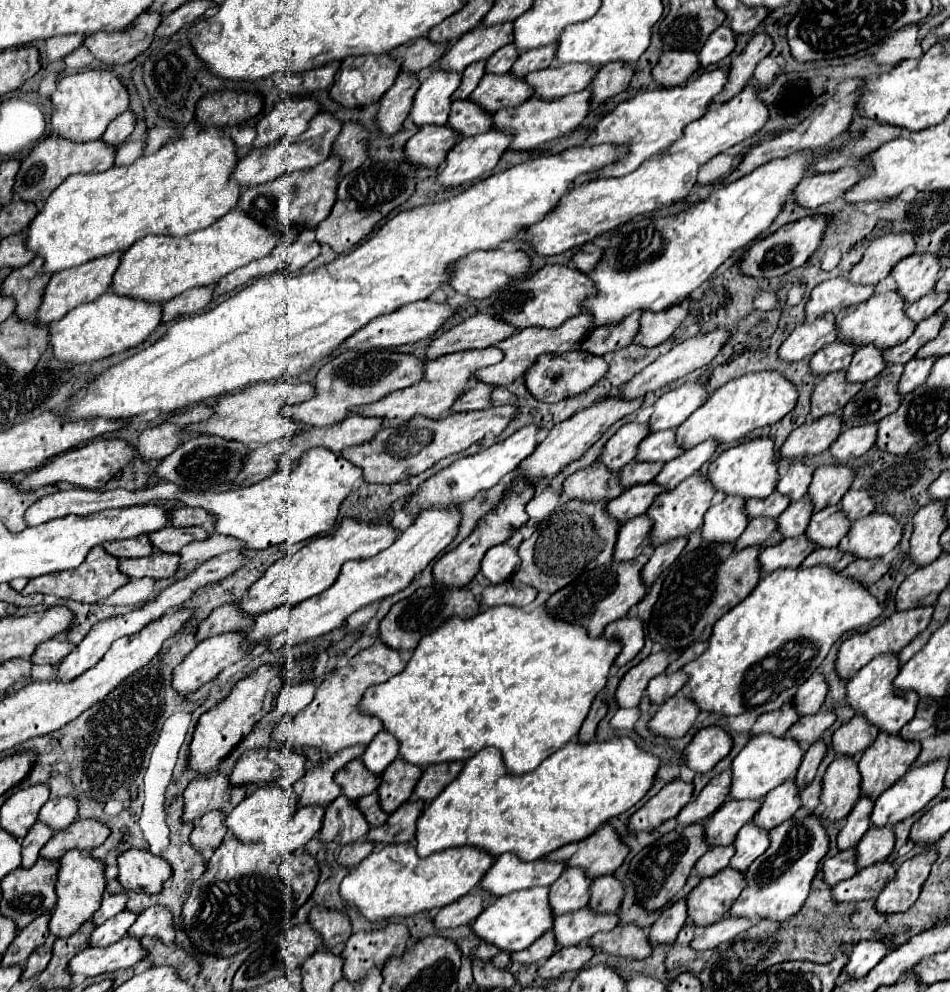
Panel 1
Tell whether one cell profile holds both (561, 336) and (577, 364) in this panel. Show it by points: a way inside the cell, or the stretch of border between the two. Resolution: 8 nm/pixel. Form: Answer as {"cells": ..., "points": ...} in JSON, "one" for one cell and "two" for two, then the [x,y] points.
{"cells":"two","points":[[523,378],[527,368],[530,368],[531,364],[534,364],[540,355],[579,350]]}

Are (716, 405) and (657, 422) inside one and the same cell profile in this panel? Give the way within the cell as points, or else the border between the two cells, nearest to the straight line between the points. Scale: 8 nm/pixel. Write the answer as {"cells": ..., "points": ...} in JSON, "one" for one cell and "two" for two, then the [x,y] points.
{"cells":"two","points":[[676,430],[690,415],[694,414],[694,411],[698,410],[698,407],[701,407],[709,399],[709,394],[711,393]]}

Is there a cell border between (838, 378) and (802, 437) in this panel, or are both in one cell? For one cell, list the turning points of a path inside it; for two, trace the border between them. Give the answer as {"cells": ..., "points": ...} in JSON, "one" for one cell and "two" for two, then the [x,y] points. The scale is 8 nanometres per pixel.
{"cells":"two","points":[[810,419],[816,420],[820,417],[832,413],[841,413]]}

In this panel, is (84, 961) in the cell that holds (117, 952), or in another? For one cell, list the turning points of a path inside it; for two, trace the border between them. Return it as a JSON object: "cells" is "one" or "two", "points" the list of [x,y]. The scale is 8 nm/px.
{"cells":"one","points":[[100,961]]}

